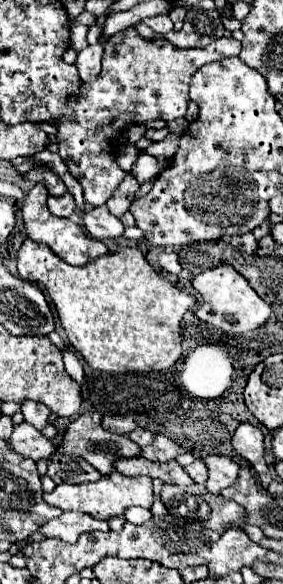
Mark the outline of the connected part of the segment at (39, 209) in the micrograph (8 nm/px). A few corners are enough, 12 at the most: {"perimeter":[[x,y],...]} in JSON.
{"perimeter":[[46,186],[26,196],[28,236],[68,264],[108,252],[74,220],[50,214]]}

